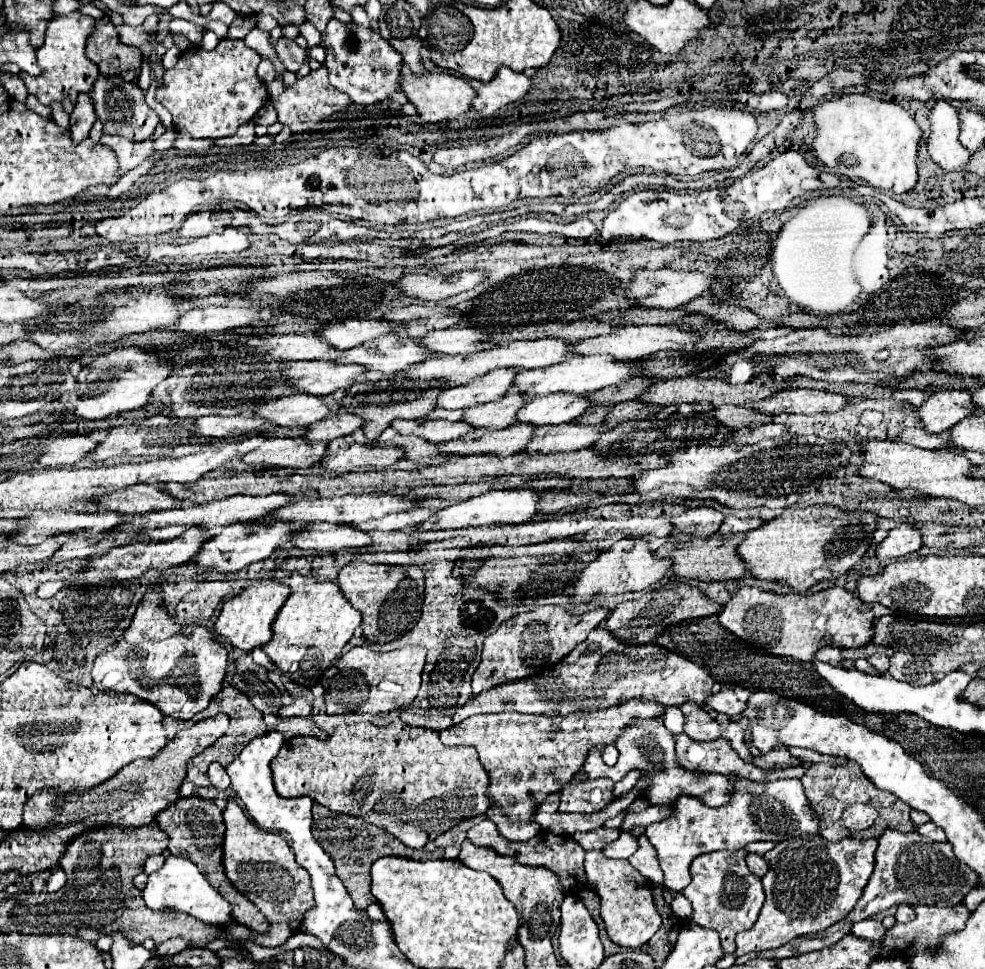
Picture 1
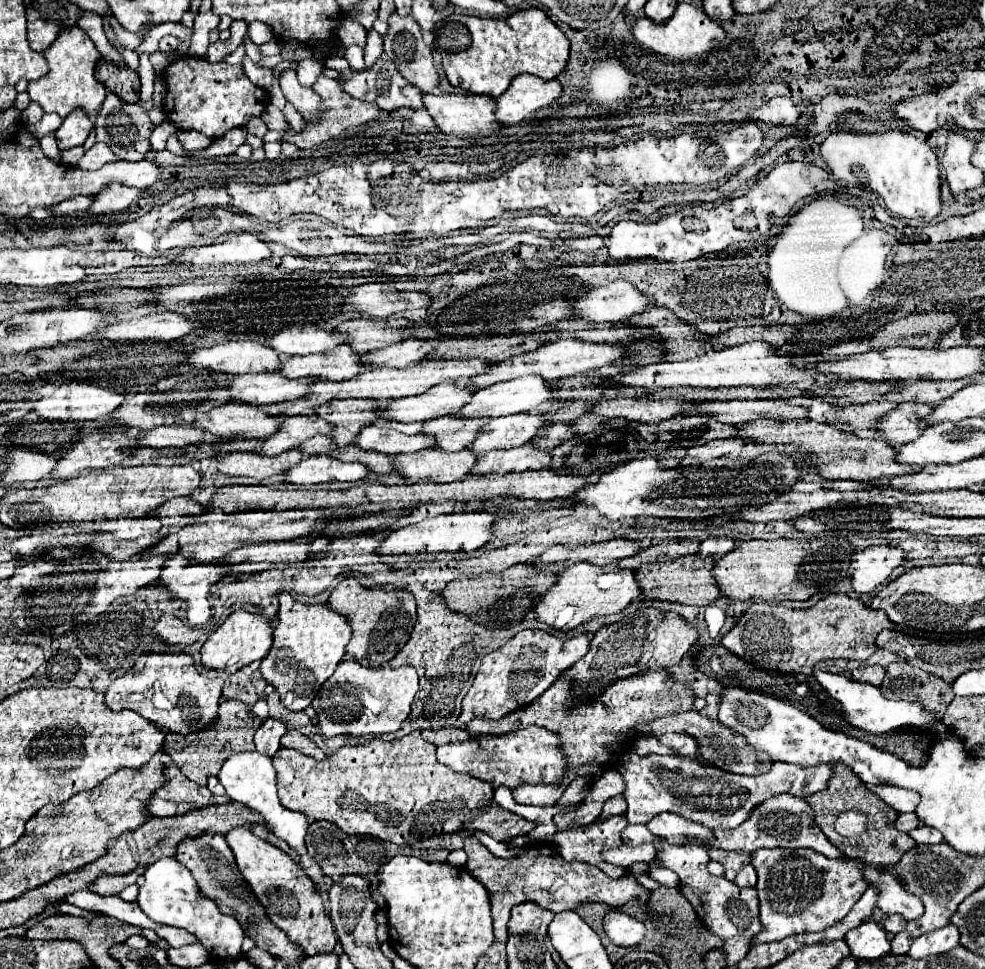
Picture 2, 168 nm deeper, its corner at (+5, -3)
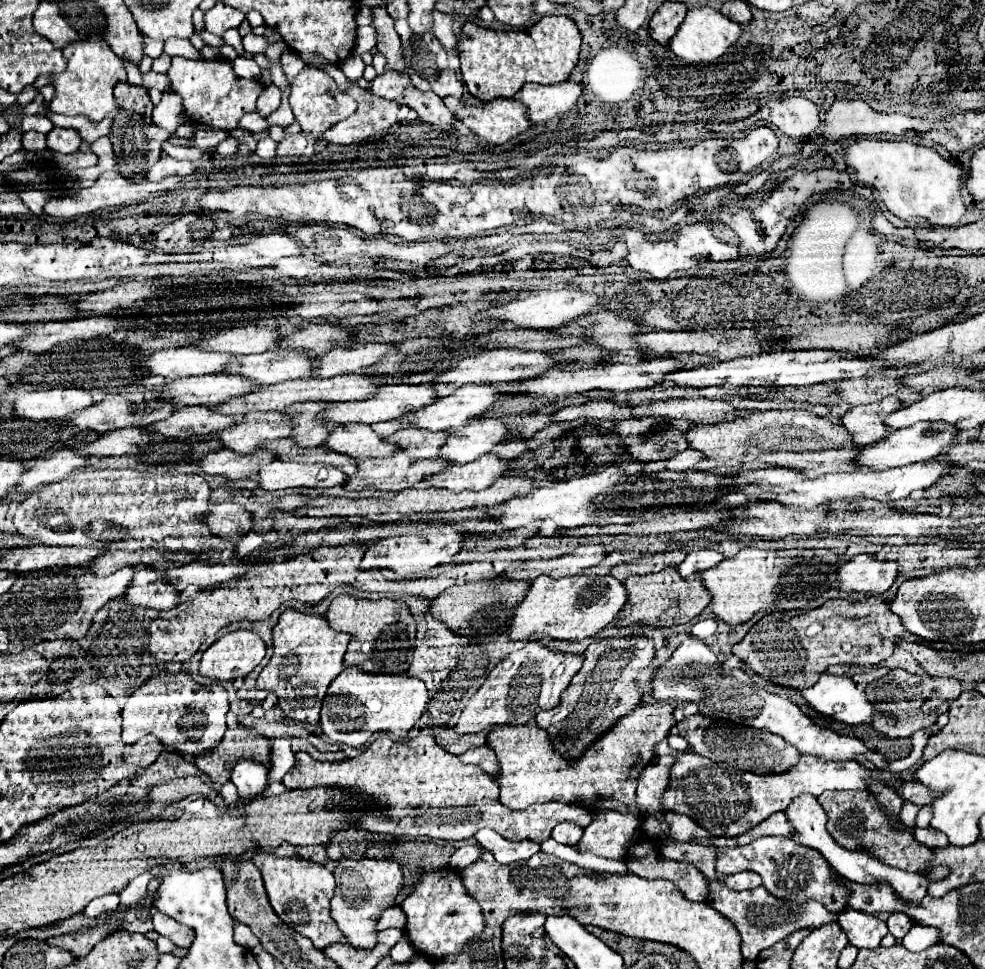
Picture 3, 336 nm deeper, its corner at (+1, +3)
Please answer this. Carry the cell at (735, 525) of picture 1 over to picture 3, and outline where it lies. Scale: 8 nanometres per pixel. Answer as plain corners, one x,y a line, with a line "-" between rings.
700,549
700,551
688,553
686,559
684,559
676,569
678,569
678,573
680,573
682,577
690,577
690,575
694,575
694,573
698,573
698,571
704,571
704,569
714,567
714,565
720,563
720,561
722,561
720,553
716,553
716,559
714,559
714,553

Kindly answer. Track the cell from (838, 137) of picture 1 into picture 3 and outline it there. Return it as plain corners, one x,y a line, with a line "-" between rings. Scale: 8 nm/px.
858,139
846,147
846,163
856,169
860,183
874,187
886,209
910,227
958,227
966,211
960,195
964,171
956,163
948,163
930,147
908,141

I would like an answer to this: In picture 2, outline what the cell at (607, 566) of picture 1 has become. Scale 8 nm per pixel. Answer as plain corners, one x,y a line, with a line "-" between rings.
582,561
558,575
556,585
536,605
536,619
550,627
568,631
594,615
618,613
636,599
640,599
640,585
636,585
636,573
632,569
620,569
618,565
598,567

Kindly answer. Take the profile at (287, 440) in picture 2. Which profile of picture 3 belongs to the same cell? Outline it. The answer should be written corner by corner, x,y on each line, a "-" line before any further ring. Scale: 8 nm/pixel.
254,411
254,413
244,413
234,427
216,433
216,437
224,449
246,455
256,451
256,447
264,441
274,441
290,435
290,427
292,421
282,413

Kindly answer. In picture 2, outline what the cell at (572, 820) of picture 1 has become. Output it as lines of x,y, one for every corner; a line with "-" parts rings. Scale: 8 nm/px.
412,731
402,739
382,741
380,737
362,739
356,745
344,745
334,755
324,761
316,761
296,749
280,749
274,755
274,769
278,773
278,795
280,803
292,811
304,811
312,819
326,819
336,823
348,835
372,835
396,845
410,845
416,839
428,839
432,835
452,833
460,829
484,831
496,841
512,841
516,835
530,833
536,823
526,821
502,809
494,799
486,803
484,781
468,775
456,773
436,761
436,745
422,739
420,731

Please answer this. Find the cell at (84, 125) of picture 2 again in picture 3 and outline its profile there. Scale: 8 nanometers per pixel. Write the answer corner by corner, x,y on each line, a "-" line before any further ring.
54,127
46,135
46,143
48,143
50,151
56,151
56,153
74,153
74,151
78,151
82,139
80,139
78,131
74,131
74,129

